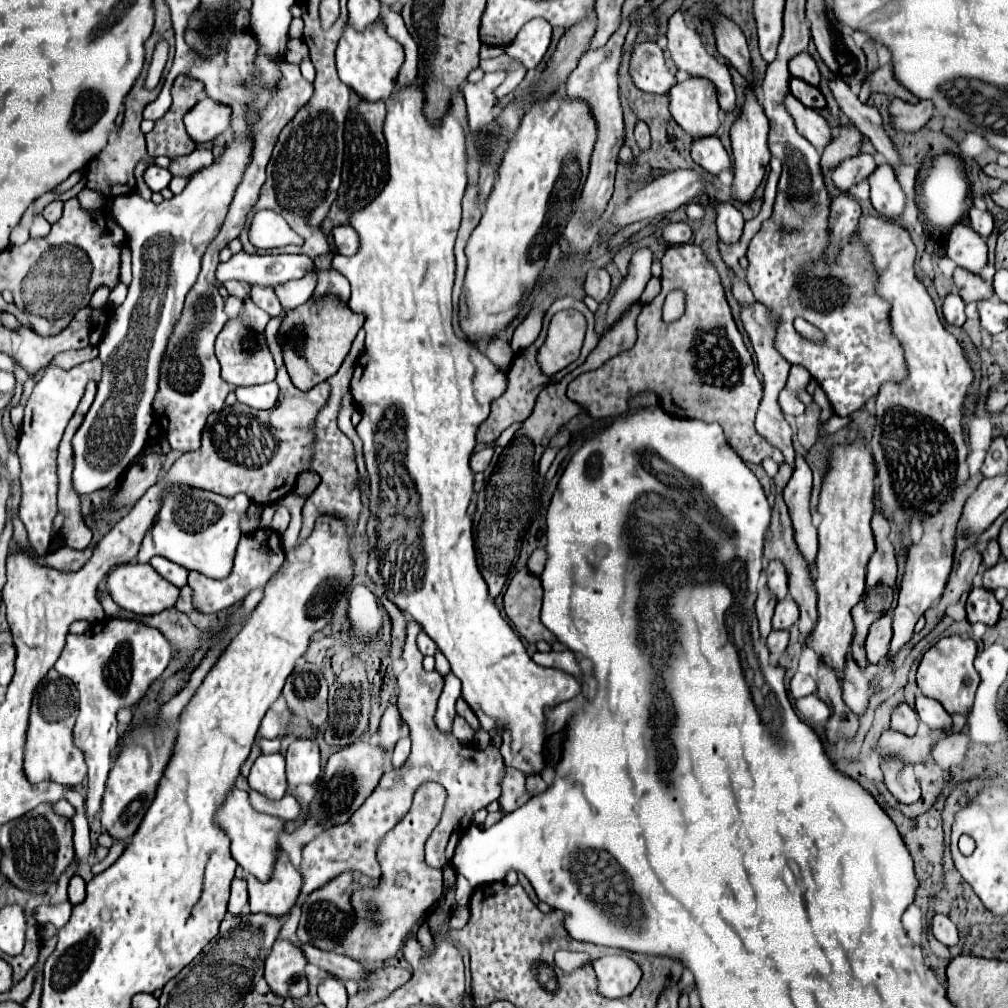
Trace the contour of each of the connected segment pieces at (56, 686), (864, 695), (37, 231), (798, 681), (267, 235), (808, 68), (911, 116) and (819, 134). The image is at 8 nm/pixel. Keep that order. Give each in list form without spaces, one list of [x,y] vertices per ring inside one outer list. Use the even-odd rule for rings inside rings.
[[[56,669],[48,671],[48,675],[40,681],[36,695],[30,707],[30,721],[26,731],[26,747],[24,747],[24,775],[30,783],[54,781],[60,785],[76,787],[86,779],[86,763],[84,753],[74,747],[72,729],[78,715],[78,693],[74,683]]]
[[[848,653],[846,669],[842,677],[842,699],[856,715],[862,715],[868,707],[868,689],[870,689],[868,679],[864,677],[862,669],[852,659],[852,653]]]
[[[42,215],[34,217],[34,223],[30,227],[30,237],[46,237],[50,233],[50,223],[42,219]]]
[[[796,673],[790,681],[790,693],[794,699],[800,699],[800,697],[806,697],[806,695],[812,695],[816,691],[816,681],[810,677],[810,675],[802,675],[802,673]]]
[[[256,211],[250,223],[250,237],[254,239],[276,239],[276,247],[298,243],[298,235],[286,225],[286,219],[282,215],[276,215],[276,211]]]
[[[800,53],[790,61],[790,73],[792,73],[792,77],[806,81],[808,85],[818,87],[818,83],[820,83],[820,71],[808,53]]]
[[[892,99],[888,105],[890,117],[892,117],[892,127],[904,133],[916,133],[918,129],[922,129],[928,119],[932,117],[932,103],[930,101],[920,101],[916,105],[906,103],[902,99]]]
[[[788,95],[784,99],[784,105],[788,107],[788,113],[794,117],[798,133],[806,137],[818,151],[822,151],[832,141],[832,129],[826,123],[826,119],[810,107],[804,107],[798,99]]]

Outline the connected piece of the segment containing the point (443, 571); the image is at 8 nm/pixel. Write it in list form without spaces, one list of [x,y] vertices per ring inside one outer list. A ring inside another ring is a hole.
[[[410,85],[394,93],[394,101],[388,107],[384,121],[390,179],[372,203],[350,215],[350,225],[360,239],[356,255],[334,257],[334,269],[338,269],[352,285],[348,305],[352,311],[366,315],[366,350],[359,358],[350,382],[350,393],[362,413],[356,431],[364,441],[364,459],[370,473],[372,493],[382,493],[380,483],[392,481],[396,471],[392,465],[404,465],[420,495],[420,541],[424,555],[422,581],[414,587],[404,583],[402,589],[386,591],[388,599],[408,617],[418,621],[450,661],[452,673],[462,681],[462,697],[474,709],[480,726],[486,730],[488,716],[494,719],[497,728],[503,728],[499,750],[505,765],[520,769],[524,775],[536,775],[544,769],[544,707],[554,707],[556,703],[576,697],[580,685],[572,675],[560,669],[540,667],[530,659],[520,637],[488,597],[486,581],[476,563],[472,519],[466,515],[474,485],[468,461],[476,445],[476,431],[490,415],[490,403],[506,389],[506,371],[496,369],[484,353],[466,339],[456,337],[452,329],[452,285],[456,269],[454,241],[460,227],[460,203],[466,189],[464,131],[452,111],[444,115],[440,127],[430,125],[422,107],[424,91],[420,91],[420,87]]]

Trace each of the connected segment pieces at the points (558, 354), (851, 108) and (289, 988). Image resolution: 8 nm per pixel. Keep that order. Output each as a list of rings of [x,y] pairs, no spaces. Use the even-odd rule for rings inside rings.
[[[568,309],[552,317],[546,341],[540,347],[538,363],[544,375],[554,375],[578,359],[584,341],[586,319],[580,311]]]
[[[840,79],[830,81],[830,91],[832,91],[836,103],[840,105],[842,113],[852,121],[852,125],[856,125],[862,131],[864,137],[868,137],[872,141],[876,151],[882,153],[892,167],[902,165],[900,157],[898,157],[898,151],[894,149],[892,141],[888,139],[888,135],[882,127],[882,117],[880,117],[878,109],[870,107],[866,103],[860,103],[858,95],[854,95],[850,91],[850,87]]]
[[[278,939],[266,959],[266,981],[280,997],[300,999],[308,995],[308,981],[304,975],[306,957],[300,947],[286,939]]]

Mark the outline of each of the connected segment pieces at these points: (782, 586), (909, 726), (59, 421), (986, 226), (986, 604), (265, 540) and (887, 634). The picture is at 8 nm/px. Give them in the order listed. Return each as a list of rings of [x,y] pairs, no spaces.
[[[770,561],[770,565],[768,565],[768,589],[776,595],[778,601],[788,595],[788,573],[784,571],[784,563]]]
[[[900,707],[900,709],[894,709],[892,711],[892,719],[890,719],[890,727],[912,737],[918,729],[918,715],[912,707]]]
[[[92,359],[86,363],[80,363],[68,371],[60,367],[48,367],[42,379],[36,383],[28,403],[26,403],[26,415],[20,429],[20,445],[18,445],[18,457],[20,457],[20,483],[22,483],[22,503],[20,503],[20,521],[24,523],[28,531],[28,539],[38,555],[46,555],[50,547],[50,531],[52,521],[58,513],[56,507],[56,493],[58,493],[58,475],[56,475],[56,453],[58,443],[62,439],[62,433],[74,415],[82,395],[84,387],[90,379],[100,377],[102,363],[100,359]]]
[[[972,207],[970,213],[968,213],[968,217],[970,217],[970,225],[972,225],[972,229],[974,229],[980,237],[986,239],[986,237],[992,233],[994,219],[992,219],[992,215],[990,215],[988,211],[980,211],[980,209]]]
[[[980,587],[980,589],[972,589],[966,601],[966,613],[968,613],[968,621],[970,623],[984,623],[984,625],[996,625],[998,623],[998,615],[1000,615],[1000,603],[996,601],[994,593]]]
[[[256,529],[254,533],[242,535],[236,557],[234,557],[234,567],[232,573],[226,579],[210,579],[198,571],[190,571],[188,575],[188,585],[192,589],[192,601],[196,611],[200,613],[216,613],[222,609],[232,607],[234,603],[242,601],[250,591],[262,589],[268,579],[282,567],[284,563],[284,551],[282,551],[282,541],[278,541],[278,533],[272,529]]]
[[[882,615],[878,621],[872,623],[866,639],[866,655],[870,663],[880,663],[888,655],[890,639],[892,639],[892,617]]]

